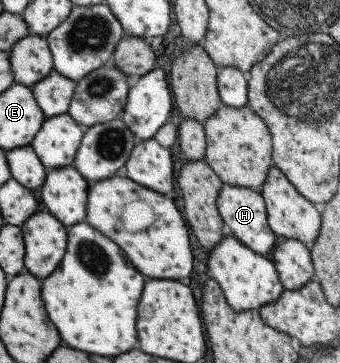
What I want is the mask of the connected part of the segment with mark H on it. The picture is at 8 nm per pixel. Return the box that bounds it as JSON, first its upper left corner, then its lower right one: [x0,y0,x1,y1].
[215,183,278,256]

